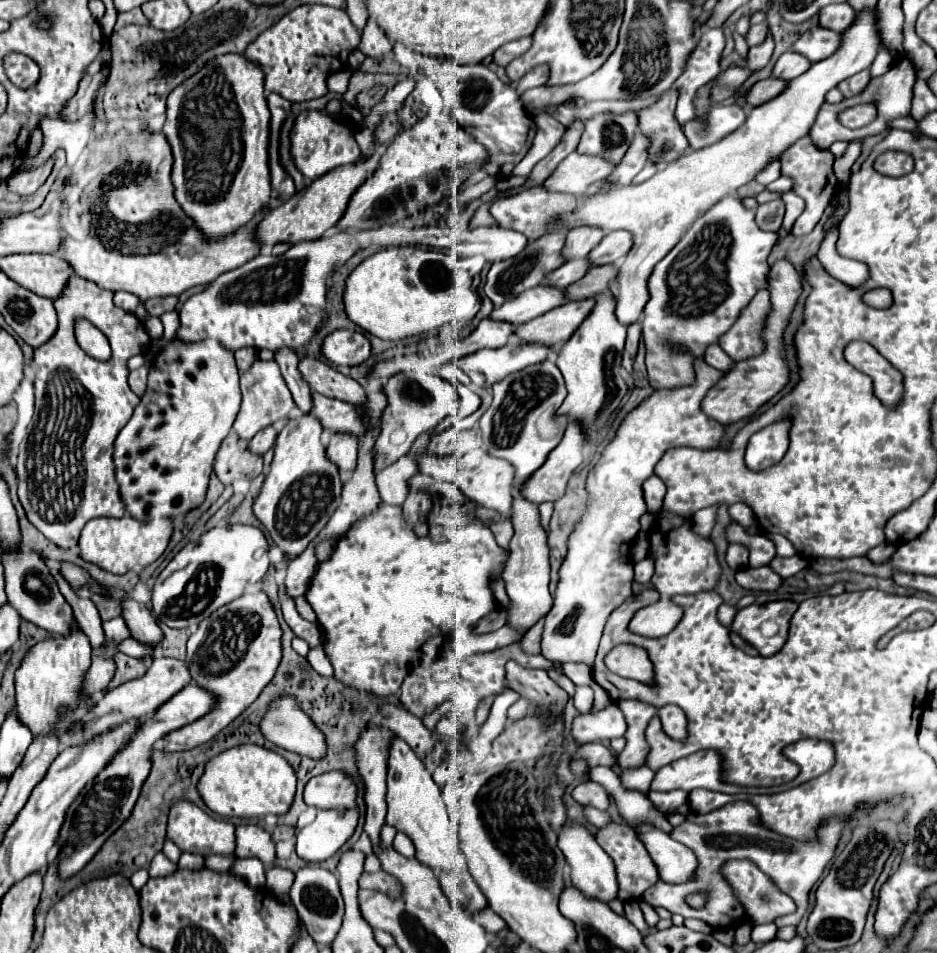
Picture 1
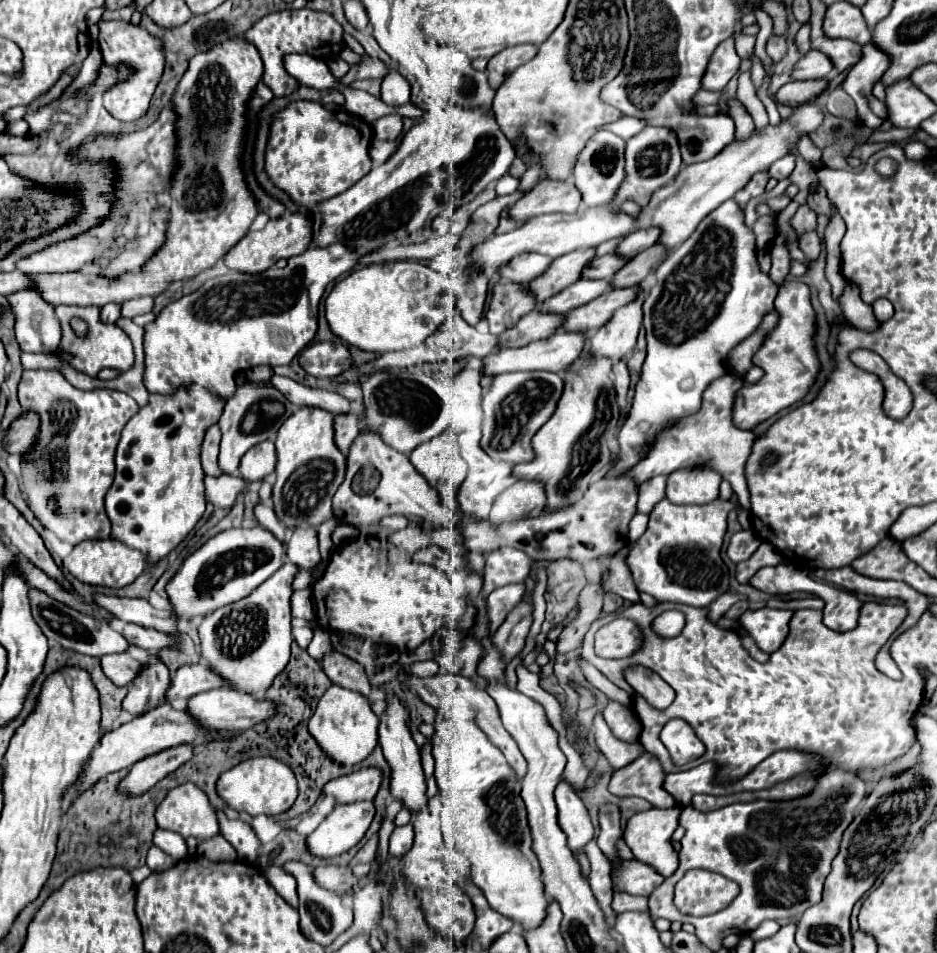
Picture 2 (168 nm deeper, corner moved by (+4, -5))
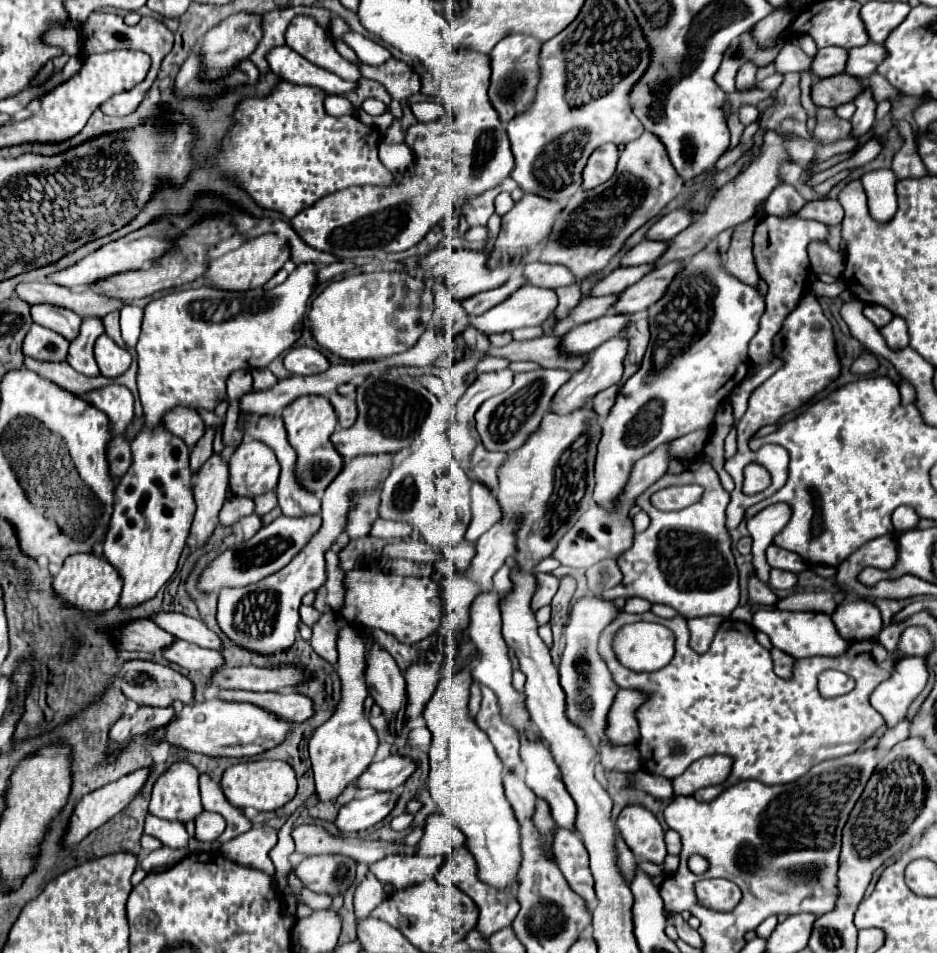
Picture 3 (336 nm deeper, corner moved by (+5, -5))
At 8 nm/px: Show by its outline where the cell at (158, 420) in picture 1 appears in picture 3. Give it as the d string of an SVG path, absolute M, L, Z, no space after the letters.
M163 425L157 429L143 427L131 441L131 453L133 463L119 479L115 491L117 505L105 537L103 553L123 579L119 599L121 609L133 609L147 603L173 577L195 513L189 449L181 439L169 433Z

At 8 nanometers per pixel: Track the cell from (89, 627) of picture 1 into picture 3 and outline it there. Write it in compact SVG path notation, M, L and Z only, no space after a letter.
M127 661L123 669L119 671L117 683L129 699L137 701L139 705L149 705L149 707L171 707L175 703L189 705L193 703L193 697L195 697L195 687L185 675L173 671L171 667L157 665L153 661Z

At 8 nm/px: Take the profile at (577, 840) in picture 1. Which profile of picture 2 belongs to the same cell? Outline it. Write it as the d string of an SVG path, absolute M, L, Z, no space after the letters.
M560 781L554 797L558 805L560 829L566 833L568 849L576 857L594 839L594 825L590 821L590 815L584 803L580 801L576 791L566 781Z

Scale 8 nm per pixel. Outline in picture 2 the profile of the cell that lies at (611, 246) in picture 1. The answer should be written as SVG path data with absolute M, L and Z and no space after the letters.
M654 227L634 231L634 233L626 235L626 237L616 245L616 249L614 249L612 253L614 253L614 255L620 255L620 257L624 257L624 259L632 259L632 257L636 257L640 251L652 247L652 245L658 241L658 235L660 235L660 231L654 229Z

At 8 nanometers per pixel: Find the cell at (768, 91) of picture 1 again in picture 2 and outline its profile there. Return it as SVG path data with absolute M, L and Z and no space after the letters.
M816 79L816 81L790 81L782 85L776 91L776 101L788 107L794 107L798 103L804 103L816 95L820 95L826 87L826 79Z

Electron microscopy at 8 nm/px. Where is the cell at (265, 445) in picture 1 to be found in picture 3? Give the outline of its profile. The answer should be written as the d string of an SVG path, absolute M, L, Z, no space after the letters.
M245 439L229 459L231 489L237 497L255 499L271 489L279 479L279 461L261 441Z

